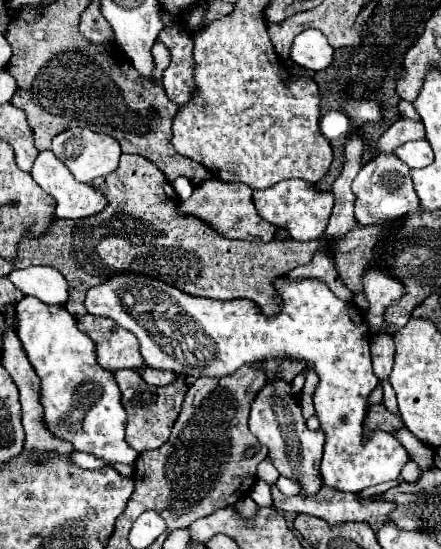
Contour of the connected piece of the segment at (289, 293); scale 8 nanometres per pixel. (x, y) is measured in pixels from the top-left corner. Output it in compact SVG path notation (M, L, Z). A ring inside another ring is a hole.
M112 274L112 278L102 284L90 288L86 292L86 310L94 316L112 318L116 324L130 330L140 340L140 352L144 362L152 368L172 370L176 374L184 374L194 382L198 376L228 376L236 368L268 358L288 356L292 360L304 360L316 374L320 376L318 388L314 392L316 416L320 418L322 432L326 434L324 458L322 458L322 480L326 486L338 488L342 492L362 492L368 486L382 484L388 480L396 480L400 476L402 466L410 460L406 448L386 432L374 432L370 440L362 440L362 420L368 404L370 392L378 386L378 378L372 370L370 360L370 328L366 318L360 314L354 302L338 300L326 282L320 280L290 280L286 274L280 274L272 280L276 294L284 300L282 308L274 316L264 316L256 302L246 298L236 300L212 300L202 296L190 296L180 292L174 286L168 286L156 278L148 278L144 274Z

